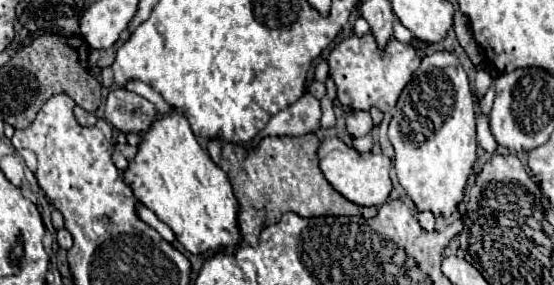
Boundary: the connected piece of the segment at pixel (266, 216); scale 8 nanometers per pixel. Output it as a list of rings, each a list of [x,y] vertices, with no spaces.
[[[315,134],[305,136],[283,136],[283,138],[263,138],[255,148],[245,148],[239,144],[225,142],[225,148],[221,142],[209,140],[207,152],[211,160],[229,176],[233,194],[239,204],[239,232],[245,244],[255,246],[257,236],[261,228],[275,224],[281,220],[281,214],[295,212],[303,218],[313,216],[363,216],[373,218],[377,216],[377,208],[363,208],[349,204],[339,192],[333,192],[329,188],[329,182],[325,176],[321,176],[321,170],[317,168],[317,146],[319,140]]]

